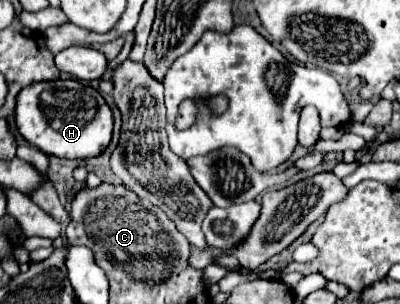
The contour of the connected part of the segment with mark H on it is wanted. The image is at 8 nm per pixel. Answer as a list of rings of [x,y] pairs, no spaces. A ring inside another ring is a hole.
[[[56,79],[28,85],[16,97],[16,127],[20,135],[46,155],[88,159],[100,155],[112,139],[112,111],[104,97],[76,79]]]

